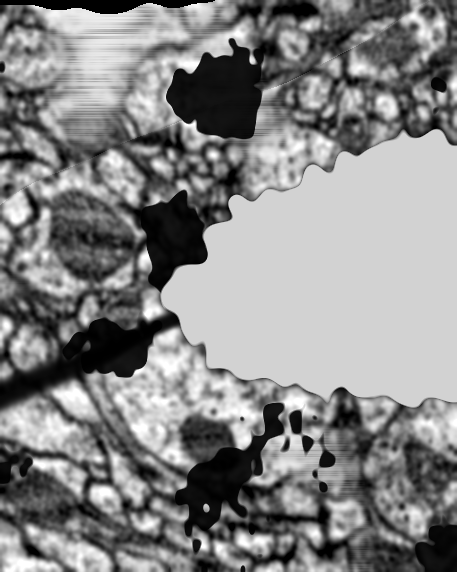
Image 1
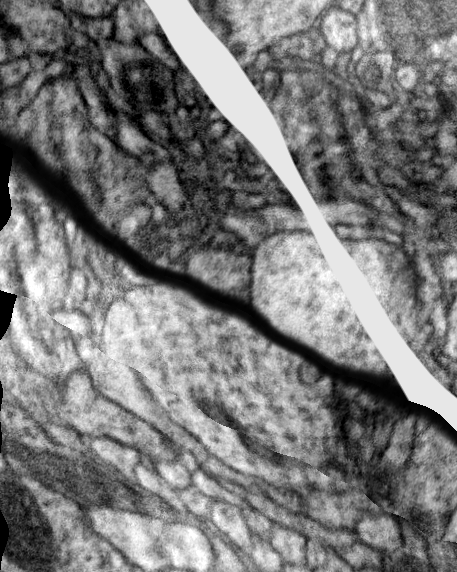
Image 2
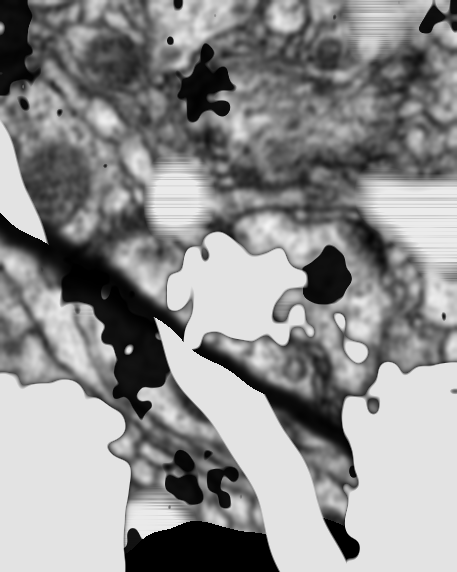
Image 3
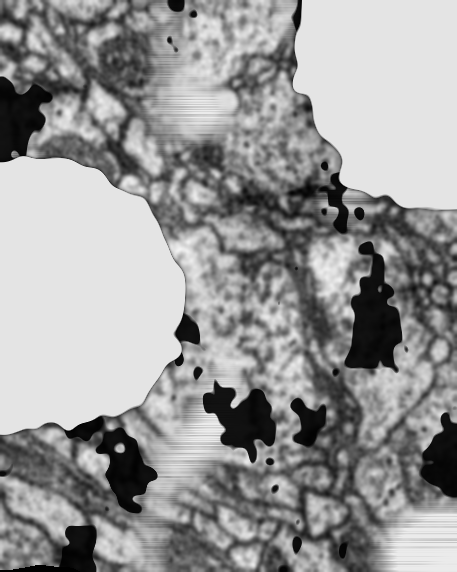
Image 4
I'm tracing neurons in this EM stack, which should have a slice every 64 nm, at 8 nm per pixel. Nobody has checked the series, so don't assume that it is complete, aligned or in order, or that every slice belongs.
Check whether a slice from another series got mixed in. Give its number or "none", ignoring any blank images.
none

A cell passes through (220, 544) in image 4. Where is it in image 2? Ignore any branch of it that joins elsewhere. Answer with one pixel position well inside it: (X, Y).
(265, 557)

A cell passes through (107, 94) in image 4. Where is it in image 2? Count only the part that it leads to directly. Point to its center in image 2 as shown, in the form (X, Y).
(136, 142)

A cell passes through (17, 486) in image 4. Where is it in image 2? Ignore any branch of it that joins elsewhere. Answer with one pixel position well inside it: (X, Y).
(141, 539)

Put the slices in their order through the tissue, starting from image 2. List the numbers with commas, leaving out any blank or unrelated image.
2, 3, 1, 4

